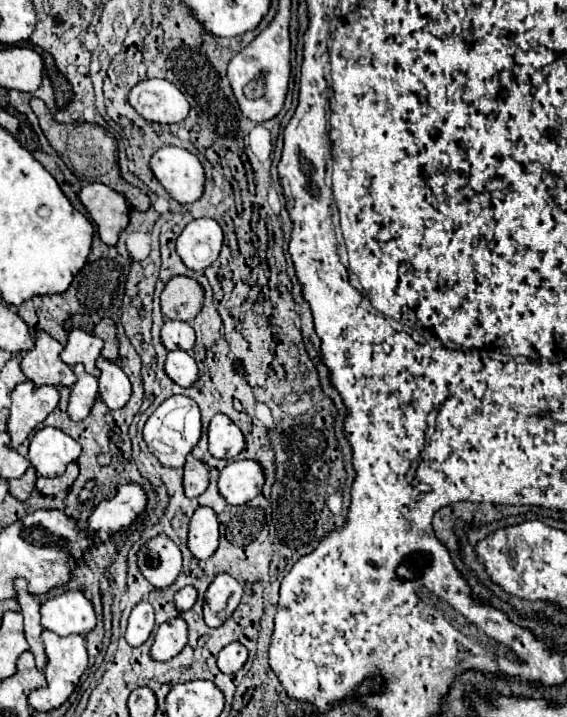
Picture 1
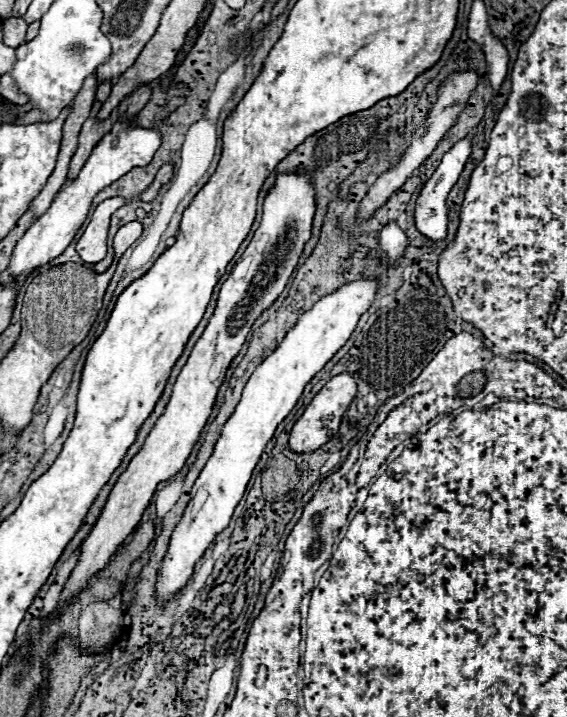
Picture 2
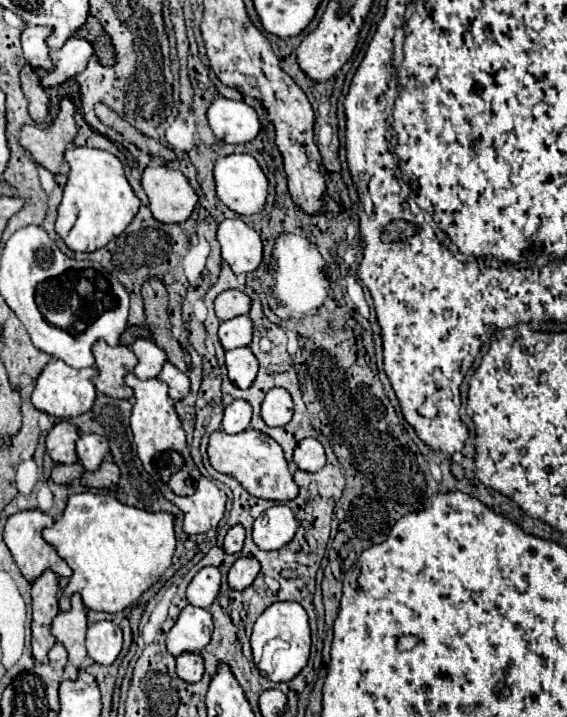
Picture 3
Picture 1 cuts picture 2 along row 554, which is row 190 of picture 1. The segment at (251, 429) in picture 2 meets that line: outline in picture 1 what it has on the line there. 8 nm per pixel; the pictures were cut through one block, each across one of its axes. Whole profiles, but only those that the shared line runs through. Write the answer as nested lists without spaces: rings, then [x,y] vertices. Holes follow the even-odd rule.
[[[164,146],[156,150],[150,158],[150,168],[162,188],[180,204],[192,204],[204,192],[204,168],[184,148]]]

